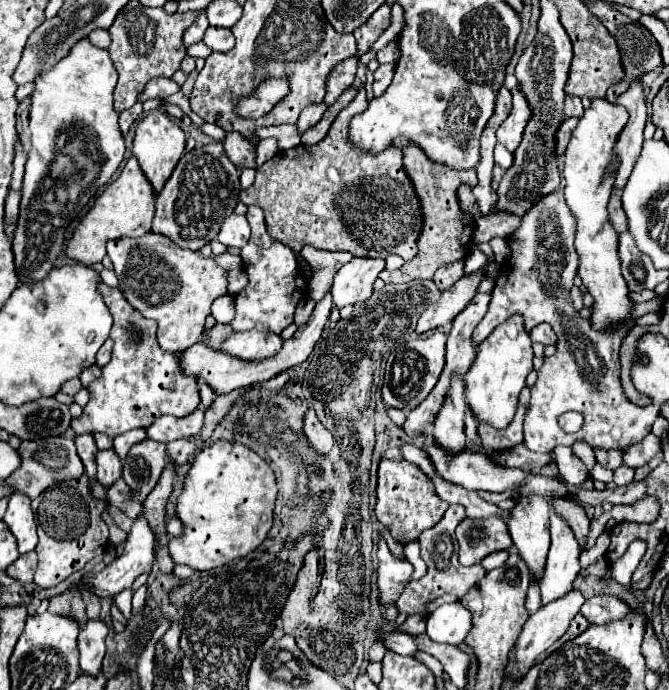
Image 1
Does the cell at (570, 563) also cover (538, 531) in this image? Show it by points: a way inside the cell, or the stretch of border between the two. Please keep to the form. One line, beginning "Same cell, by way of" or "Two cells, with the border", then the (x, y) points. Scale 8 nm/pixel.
Two cells, with the border (538, 583), (539, 580), (542, 580), (543, 570), (546, 568), (547, 552), (549, 552), (551, 545), (549, 514), (551, 513), (552, 509)

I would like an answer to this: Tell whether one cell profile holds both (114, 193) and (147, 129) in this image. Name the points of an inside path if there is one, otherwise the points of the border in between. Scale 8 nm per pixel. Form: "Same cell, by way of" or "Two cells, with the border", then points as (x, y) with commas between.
Two cells, with the border (133, 157), (140, 162), (142, 171), (146, 174), (147, 180), (150, 181), (157, 194)

